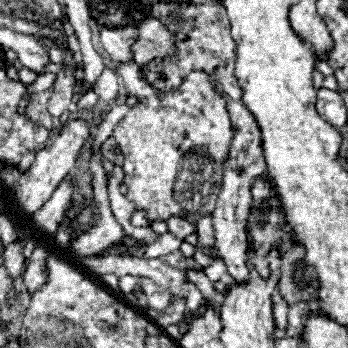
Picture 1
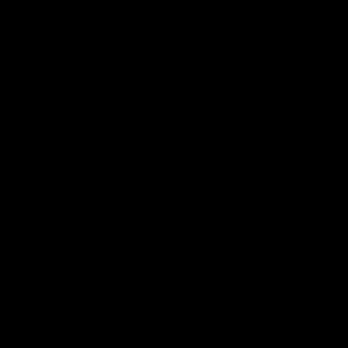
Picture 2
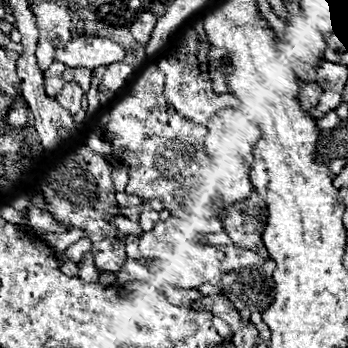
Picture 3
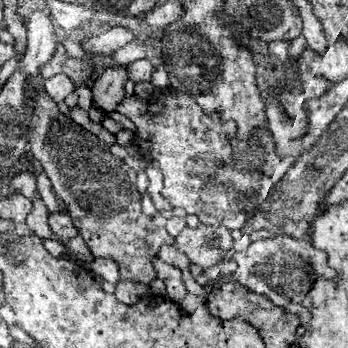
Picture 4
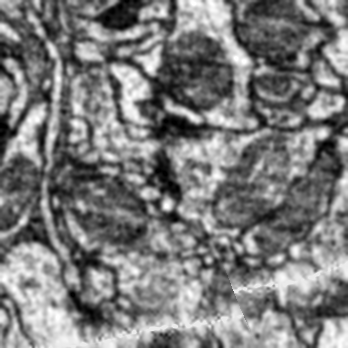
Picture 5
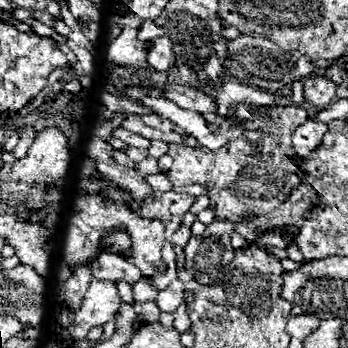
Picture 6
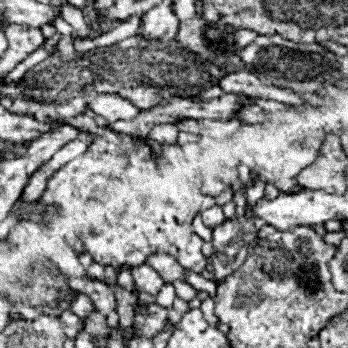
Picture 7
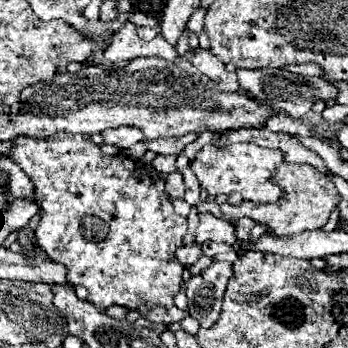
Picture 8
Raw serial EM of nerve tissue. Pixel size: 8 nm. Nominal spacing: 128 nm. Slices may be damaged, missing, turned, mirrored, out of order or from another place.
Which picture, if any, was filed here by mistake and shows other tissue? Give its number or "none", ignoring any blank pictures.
none

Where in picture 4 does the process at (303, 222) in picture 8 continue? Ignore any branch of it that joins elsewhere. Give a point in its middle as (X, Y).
(100, 192)

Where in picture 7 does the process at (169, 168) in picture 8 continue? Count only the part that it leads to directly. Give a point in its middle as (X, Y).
(164, 134)

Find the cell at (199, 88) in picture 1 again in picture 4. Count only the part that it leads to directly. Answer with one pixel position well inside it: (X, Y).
(204, 170)

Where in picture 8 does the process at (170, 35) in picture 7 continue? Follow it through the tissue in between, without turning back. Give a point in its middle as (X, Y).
(185, 1)

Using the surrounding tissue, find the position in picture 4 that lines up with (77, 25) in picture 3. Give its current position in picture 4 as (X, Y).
(70, 17)

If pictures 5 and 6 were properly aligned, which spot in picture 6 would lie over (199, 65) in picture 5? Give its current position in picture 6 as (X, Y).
(187, 38)

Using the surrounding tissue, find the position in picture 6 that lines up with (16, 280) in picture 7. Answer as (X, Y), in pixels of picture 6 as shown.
(21, 306)

